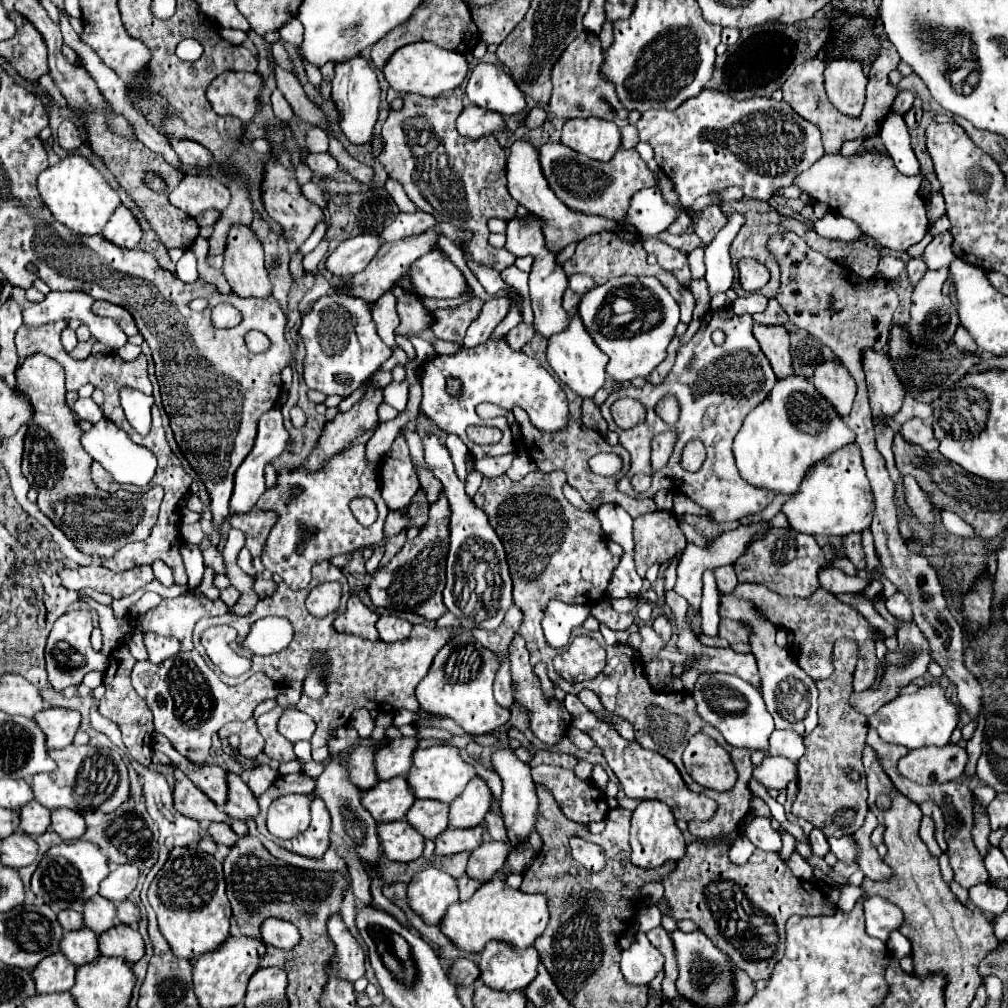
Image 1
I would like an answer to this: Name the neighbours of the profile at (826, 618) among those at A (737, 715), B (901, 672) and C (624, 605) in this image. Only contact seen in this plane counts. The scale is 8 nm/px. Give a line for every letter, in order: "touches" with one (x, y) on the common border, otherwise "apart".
A: apart
B: touches (863, 690)
C: apart

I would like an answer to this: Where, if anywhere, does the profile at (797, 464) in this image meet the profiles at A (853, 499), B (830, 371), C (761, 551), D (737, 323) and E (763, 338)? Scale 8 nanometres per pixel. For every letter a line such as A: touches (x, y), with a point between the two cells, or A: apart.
A: touches (816, 462)
B: touches (826, 400)
C: apart
D: touches (733, 441)
E: touches (785, 377)

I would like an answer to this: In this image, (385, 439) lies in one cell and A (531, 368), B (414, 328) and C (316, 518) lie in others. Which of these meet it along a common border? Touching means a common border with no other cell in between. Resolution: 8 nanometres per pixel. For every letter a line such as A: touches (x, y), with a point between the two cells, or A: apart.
A: touches (421, 394)
B: apart
C: touches (366, 456)

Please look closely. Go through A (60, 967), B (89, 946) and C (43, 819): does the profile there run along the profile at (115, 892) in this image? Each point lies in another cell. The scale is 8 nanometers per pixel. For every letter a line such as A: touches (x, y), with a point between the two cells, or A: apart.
A: apart
B: apart
C: apart

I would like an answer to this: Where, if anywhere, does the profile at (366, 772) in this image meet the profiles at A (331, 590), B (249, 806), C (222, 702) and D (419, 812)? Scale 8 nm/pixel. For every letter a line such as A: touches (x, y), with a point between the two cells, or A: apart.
A: apart
B: apart
C: apart
D: apart

